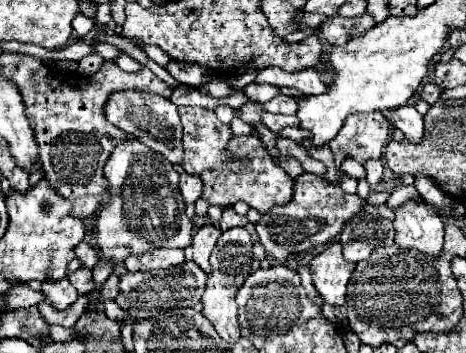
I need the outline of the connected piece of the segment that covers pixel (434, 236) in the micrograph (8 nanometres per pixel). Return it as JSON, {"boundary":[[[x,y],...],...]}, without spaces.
{"boundary":[[[406,200],[394,210],[396,244],[400,248],[416,248],[424,254],[438,256],[442,252],[444,222],[440,214],[422,200]]]}

